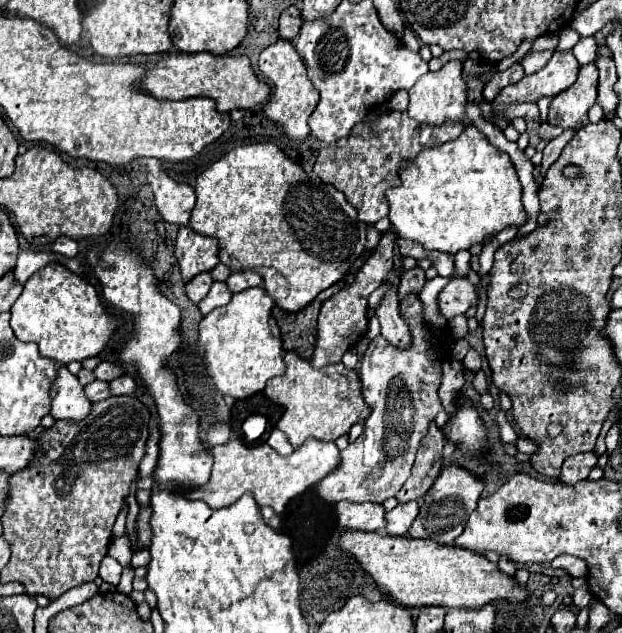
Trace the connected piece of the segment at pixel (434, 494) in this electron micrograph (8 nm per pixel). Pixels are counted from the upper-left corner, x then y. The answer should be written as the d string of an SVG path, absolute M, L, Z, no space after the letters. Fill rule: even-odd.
M457 466L443 468L435 484L431 486L431 490L425 494L419 514L409 528L409 536L411 538L433 538L441 544L453 544L455 538L463 532L469 514L475 510L481 490L483 490L483 482L475 478L471 472L457 468Z

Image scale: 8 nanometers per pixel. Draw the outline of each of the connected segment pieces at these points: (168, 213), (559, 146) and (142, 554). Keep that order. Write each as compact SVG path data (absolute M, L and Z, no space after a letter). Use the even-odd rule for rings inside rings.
M161 172L161 178L147 174L147 182L153 188L155 204L163 220L185 226L195 206L195 190L187 184L175 182L167 172Z
M566 129L563 131L563 133L558 136L557 138L551 140L548 142L546 147L543 149L542 154L542 163L541 168L543 168L541 171L541 178L538 181L538 184L541 184L544 177L546 169L549 168L549 166L557 160L557 158L560 156L564 146L573 138L573 136L576 134L576 130L573 129Z
M145 546L145 548L137 548L135 554L133 554L133 558L131 558L131 566L133 566L133 568L137 568L137 566L147 566L149 560L151 560L149 548L147 548L147 546Z

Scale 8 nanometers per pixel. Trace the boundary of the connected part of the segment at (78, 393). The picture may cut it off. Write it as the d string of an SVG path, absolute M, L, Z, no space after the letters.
M65 366L57 368L57 380L51 388L51 416L63 420L81 420L89 414L91 402L87 400L83 386Z

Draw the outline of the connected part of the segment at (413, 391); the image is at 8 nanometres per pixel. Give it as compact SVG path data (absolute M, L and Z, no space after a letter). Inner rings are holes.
M407 296L401 302L401 314L405 318L405 322L409 324L409 330L413 334L413 346L409 350L395 350L395 346L391 346L381 334L375 336L373 340L369 340L369 346L363 354L361 360L361 392L363 392L363 400L367 406L371 406L371 414L365 420L365 430L363 434L351 442L345 450L341 450L341 464L337 470L333 470L331 474L327 474L315 488L313 492L327 504L337 504L341 500L349 500L349 502L383 502L391 496L395 496L399 492L399 488L405 484L405 480L411 474L411 466L415 462L415 452L419 448L421 438L427 434L429 422L435 420L437 412L441 410L441 402L437 396L437 388L439 388L439 378L441 378L441 348L439 348L439 336L441 332L433 332L425 322L423 322L423 304L417 296ZM425 334L431 334L431 344L425 342Z

